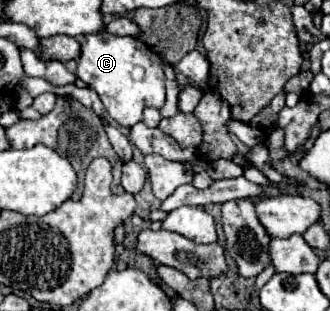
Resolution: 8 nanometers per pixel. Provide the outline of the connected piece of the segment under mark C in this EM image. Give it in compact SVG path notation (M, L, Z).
M106 31L86 35L82 41L82 55L76 69L78 79L92 87L102 99L108 117L118 125L132 127L142 119L144 107L162 107L164 105L164 71L158 53L134 37L118 37Z

